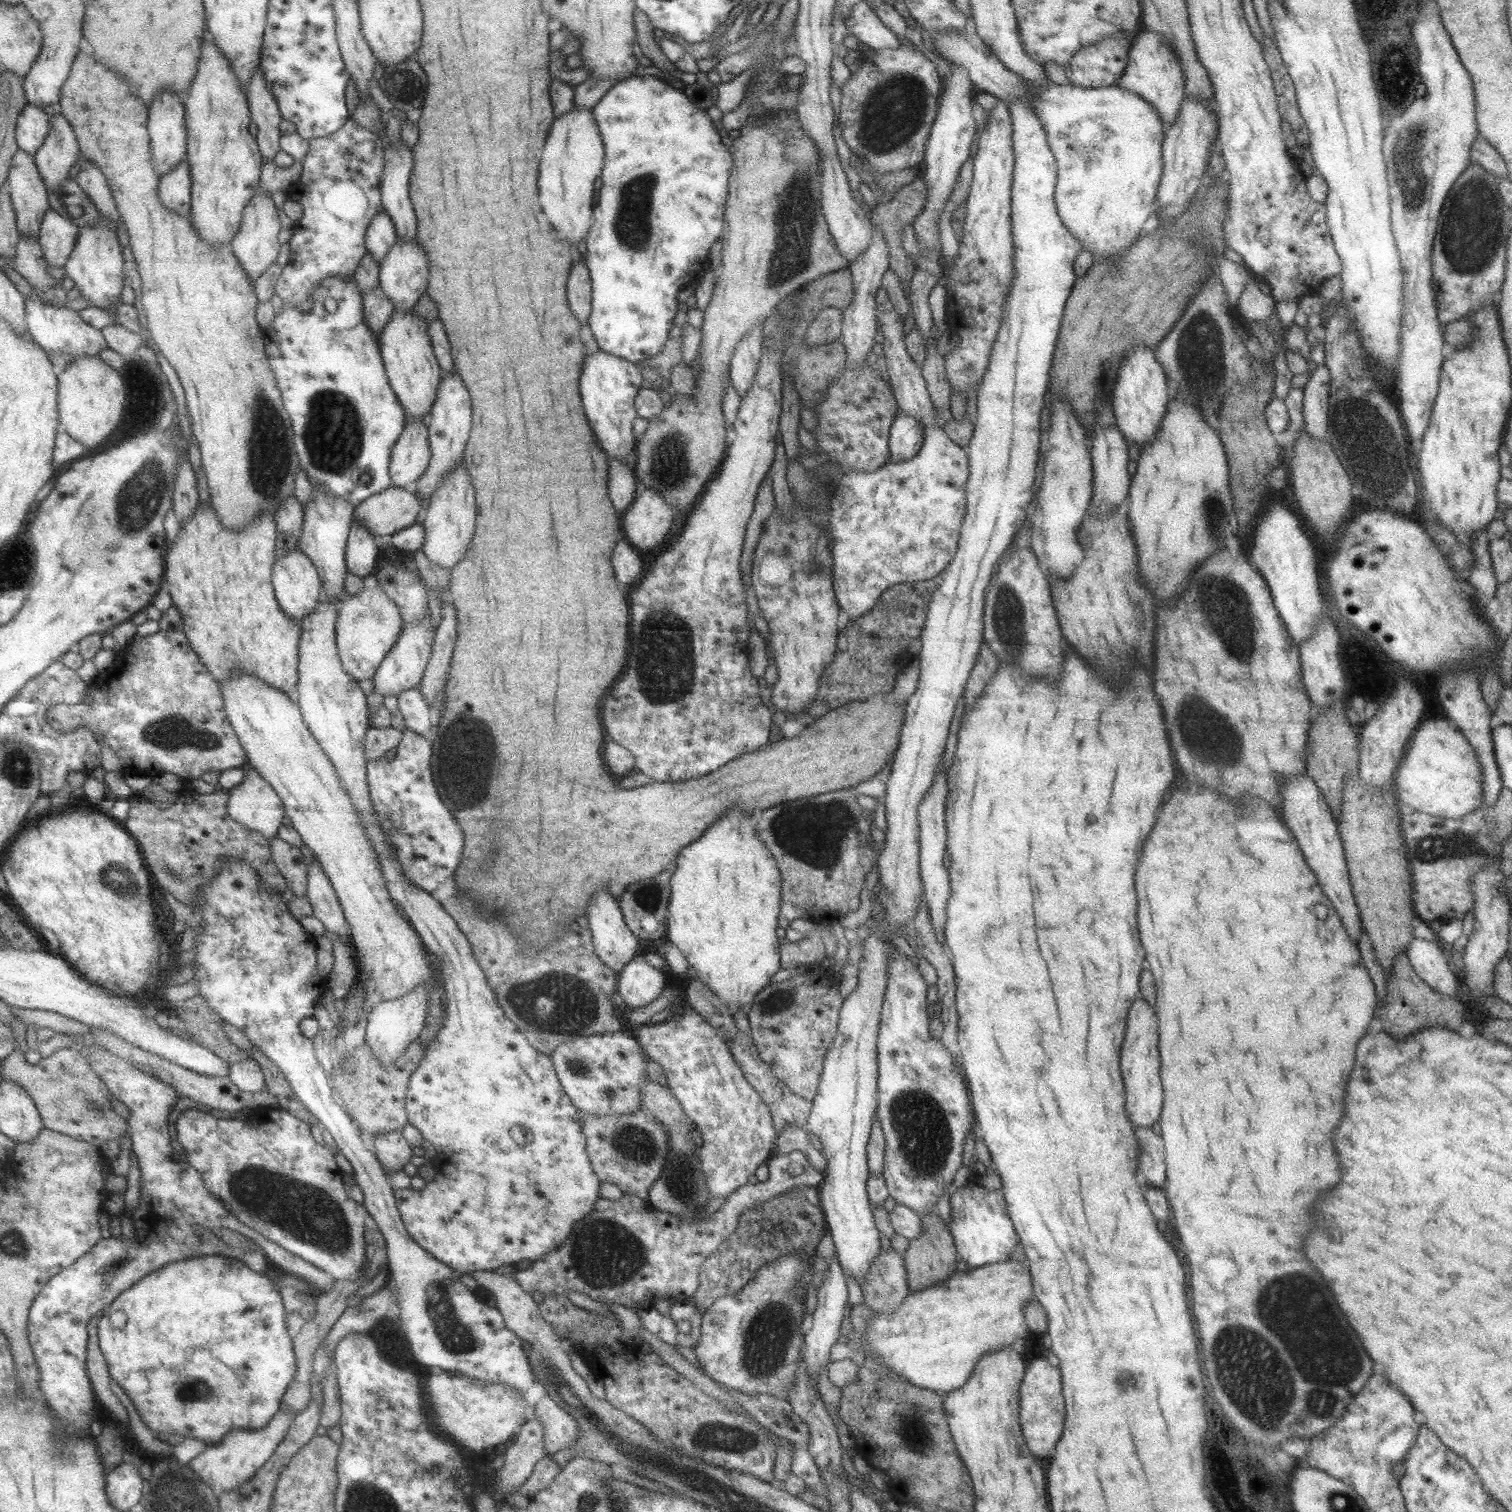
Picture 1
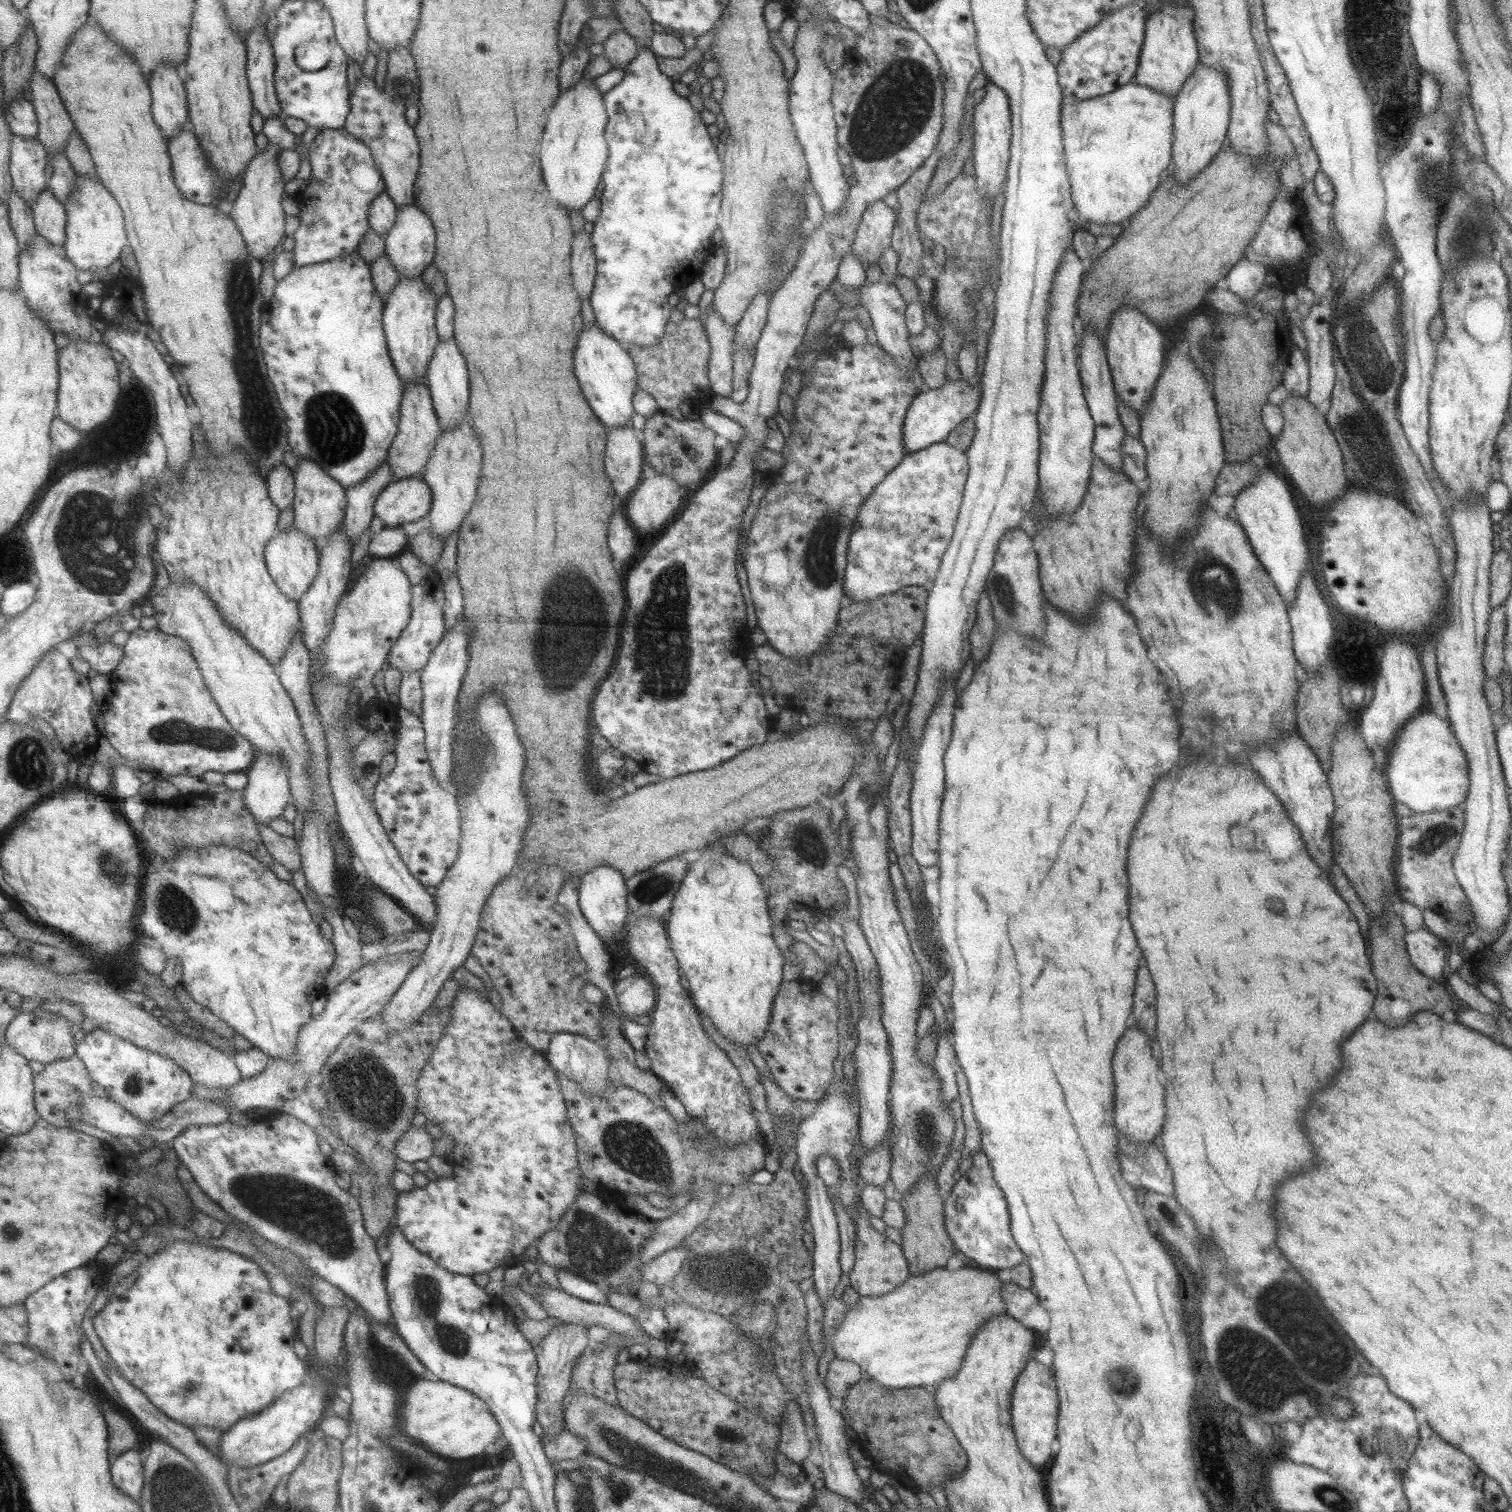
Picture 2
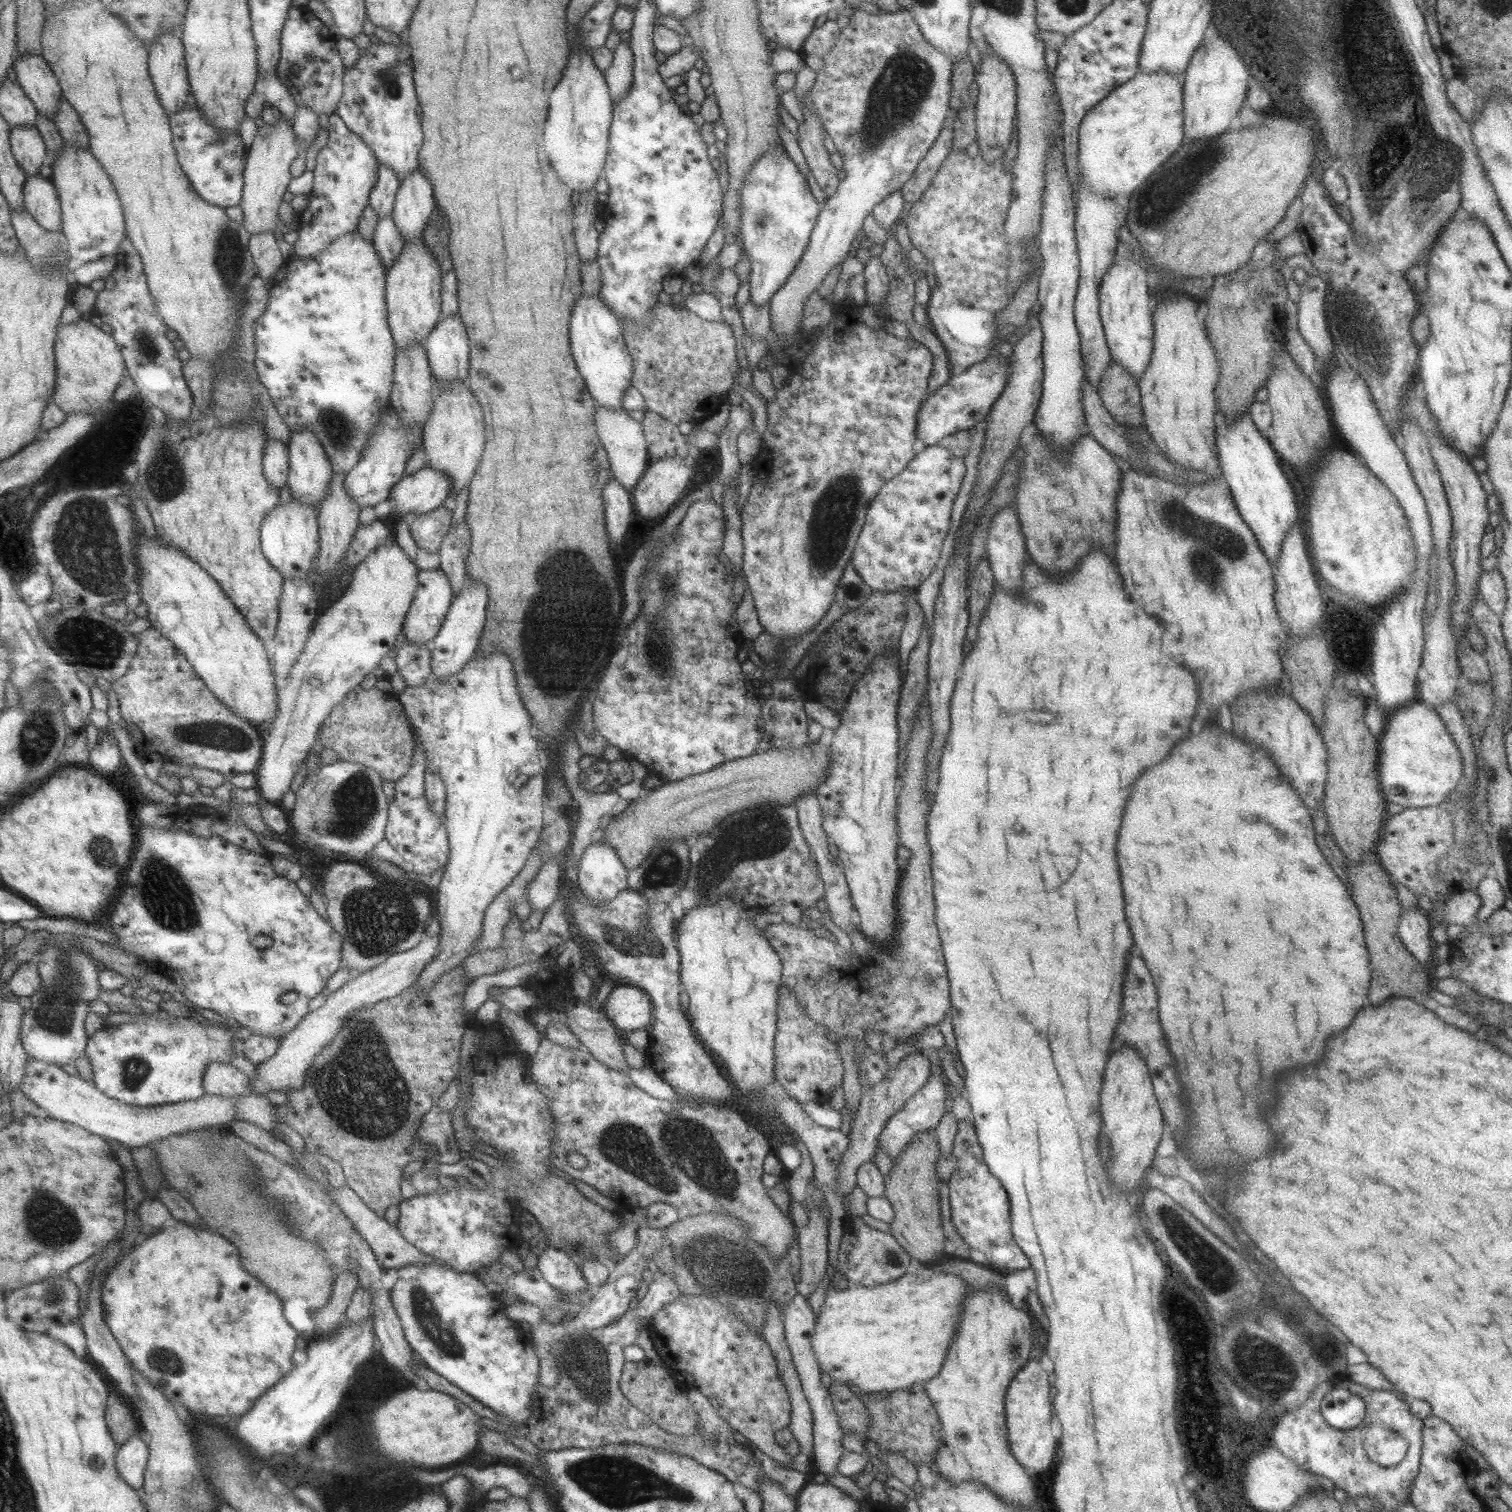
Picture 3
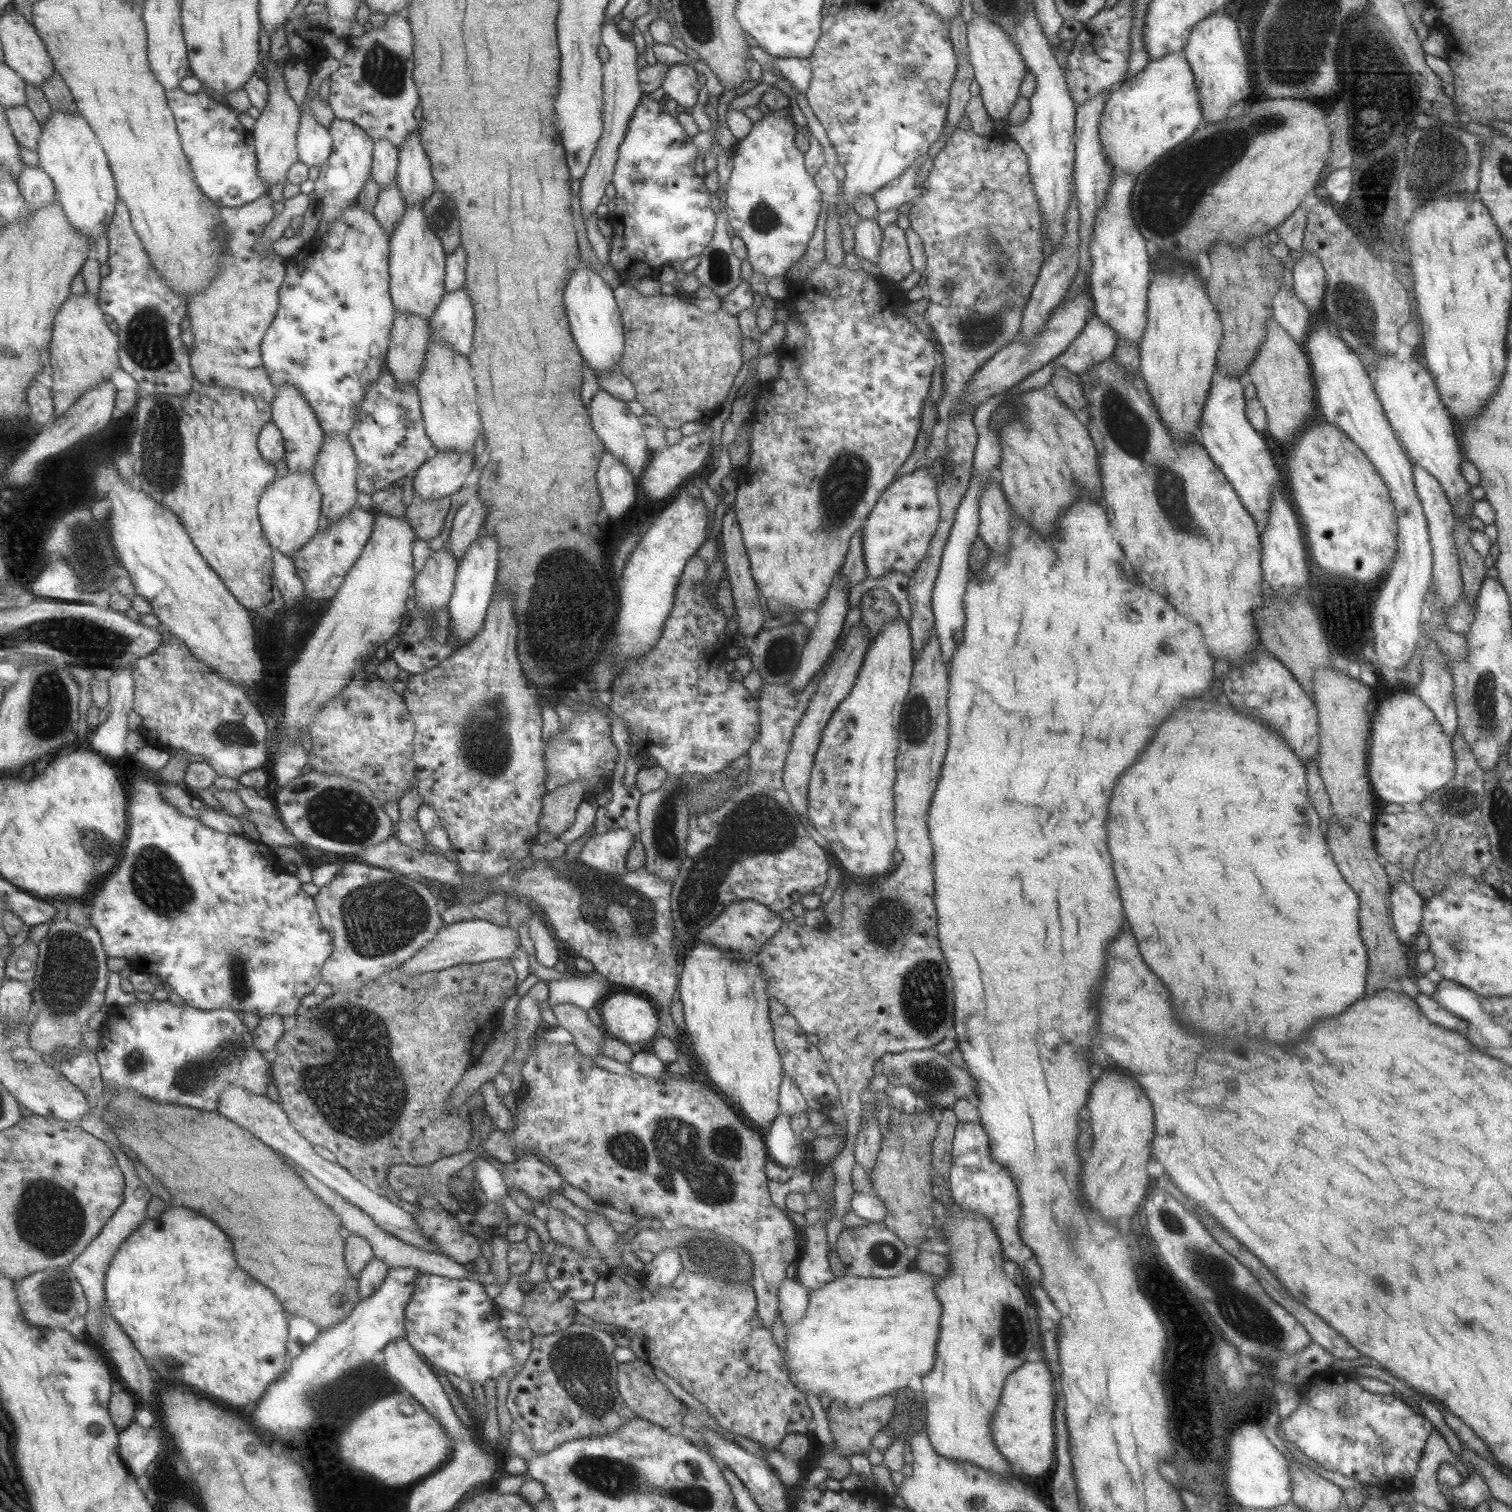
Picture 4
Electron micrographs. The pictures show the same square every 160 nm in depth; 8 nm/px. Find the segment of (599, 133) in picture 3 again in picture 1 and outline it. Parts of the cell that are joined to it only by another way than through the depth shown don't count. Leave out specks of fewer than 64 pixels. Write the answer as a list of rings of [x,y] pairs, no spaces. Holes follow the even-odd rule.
[[[573,108],[554,118],[543,146],[539,164],[539,206],[551,222],[557,238],[577,244],[587,236],[592,224],[593,182],[600,176],[604,148],[590,110]]]

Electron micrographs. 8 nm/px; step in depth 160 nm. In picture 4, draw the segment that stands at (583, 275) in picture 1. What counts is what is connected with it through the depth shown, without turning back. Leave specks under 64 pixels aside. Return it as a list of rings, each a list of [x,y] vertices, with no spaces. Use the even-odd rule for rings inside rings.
[[[613,18],[604,21],[600,28],[600,42],[608,51],[608,60],[602,65],[602,119],[603,130],[595,147],[595,152],[591,157],[589,166],[580,178],[580,191],[578,199],[580,204],[580,215],[583,221],[595,212],[595,207],[603,198],[605,186],[611,183],[613,165],[617,156],[617,147],[625,134],[627,121],[631,118],[631,113],[635,110],[636,104],[641,98],[642,91],[638,84],[638,69],[635,65],[637,52],[632,39],[625,40],[621,32],[613,23]]]

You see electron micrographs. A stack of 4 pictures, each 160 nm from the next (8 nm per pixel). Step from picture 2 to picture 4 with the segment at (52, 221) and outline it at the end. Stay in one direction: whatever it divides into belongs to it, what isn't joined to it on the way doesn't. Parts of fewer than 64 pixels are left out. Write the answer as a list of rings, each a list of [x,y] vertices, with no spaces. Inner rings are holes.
[[[39,164],[36,167],[24,165],[20,179],[21,194],[33,210],[39,210],[56,202],[56,184],[50,174]]]

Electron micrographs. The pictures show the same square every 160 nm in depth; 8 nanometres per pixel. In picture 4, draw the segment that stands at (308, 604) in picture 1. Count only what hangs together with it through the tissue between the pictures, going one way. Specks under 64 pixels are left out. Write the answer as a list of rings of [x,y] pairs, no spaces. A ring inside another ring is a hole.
[[[312,471],[285,473],[276,477],[258,501],[258,518],[272,550],[291,558],[303,548],[322,527],[320,518],[321,494],[312,477]]]

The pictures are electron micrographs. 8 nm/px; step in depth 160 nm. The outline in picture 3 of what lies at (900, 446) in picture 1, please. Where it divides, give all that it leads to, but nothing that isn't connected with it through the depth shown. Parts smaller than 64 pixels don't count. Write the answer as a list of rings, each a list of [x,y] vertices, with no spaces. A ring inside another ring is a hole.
[[[999,354],[968,366],[958,375],[951,374],[945,384],[928,394],[922,401],[915,415],[916,439],[926,447],[935,446],[949,434],[983,425],[1008,376],[1008,362]]]

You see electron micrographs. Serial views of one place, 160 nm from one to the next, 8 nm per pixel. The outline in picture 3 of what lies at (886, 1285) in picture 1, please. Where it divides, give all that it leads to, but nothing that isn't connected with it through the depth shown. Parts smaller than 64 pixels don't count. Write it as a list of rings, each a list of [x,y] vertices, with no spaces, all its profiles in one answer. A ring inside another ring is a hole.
[[[848,1215],[842,1224],[842,1237],[837,1257],[837,1270],[849,1283],[869,1288],[883,1284],[905,1274],[910,1257],[900,1244],[884,1232],[867,1226],[857,1215]]]

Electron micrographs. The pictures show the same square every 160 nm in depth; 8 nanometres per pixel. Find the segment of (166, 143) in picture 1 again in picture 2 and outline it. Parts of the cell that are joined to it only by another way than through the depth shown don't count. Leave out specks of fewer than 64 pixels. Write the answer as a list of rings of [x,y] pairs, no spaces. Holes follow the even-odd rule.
[[[161,65],[150,78],[155,122],[170,143],[190,121],[190,102],[183,69]]]

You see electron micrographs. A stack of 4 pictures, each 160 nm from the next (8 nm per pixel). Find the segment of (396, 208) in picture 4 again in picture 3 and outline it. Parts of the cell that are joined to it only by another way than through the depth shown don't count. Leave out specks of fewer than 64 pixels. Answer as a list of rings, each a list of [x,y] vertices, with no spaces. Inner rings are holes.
[[[390,214],[377,218],[371,243],[379,255],[384,270],[389,270],[404,247],[403,239],[400,237],[397,227],[393,225]]]

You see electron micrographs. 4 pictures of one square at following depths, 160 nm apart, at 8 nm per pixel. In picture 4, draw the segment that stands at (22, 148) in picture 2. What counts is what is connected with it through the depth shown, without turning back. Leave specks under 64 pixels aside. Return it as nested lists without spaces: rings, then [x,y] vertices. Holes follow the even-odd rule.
[[[24,104],[7,108],[6,113],[20,146],[37,151],[43,129],[42,123],[34,115],[34,111],[27,104]]]

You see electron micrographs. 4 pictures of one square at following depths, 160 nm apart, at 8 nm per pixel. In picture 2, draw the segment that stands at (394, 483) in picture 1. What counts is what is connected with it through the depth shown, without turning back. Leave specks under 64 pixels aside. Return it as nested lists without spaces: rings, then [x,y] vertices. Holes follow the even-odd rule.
[[[422,379],[405,384],[399,403],[398,430],[386,455],[387,465],[389,465],[389,471],[393,478],[389,479],[389,483],[395,482],[396,479],[422,474],[439,435],[441,435],[441,431],[425,381]]]

